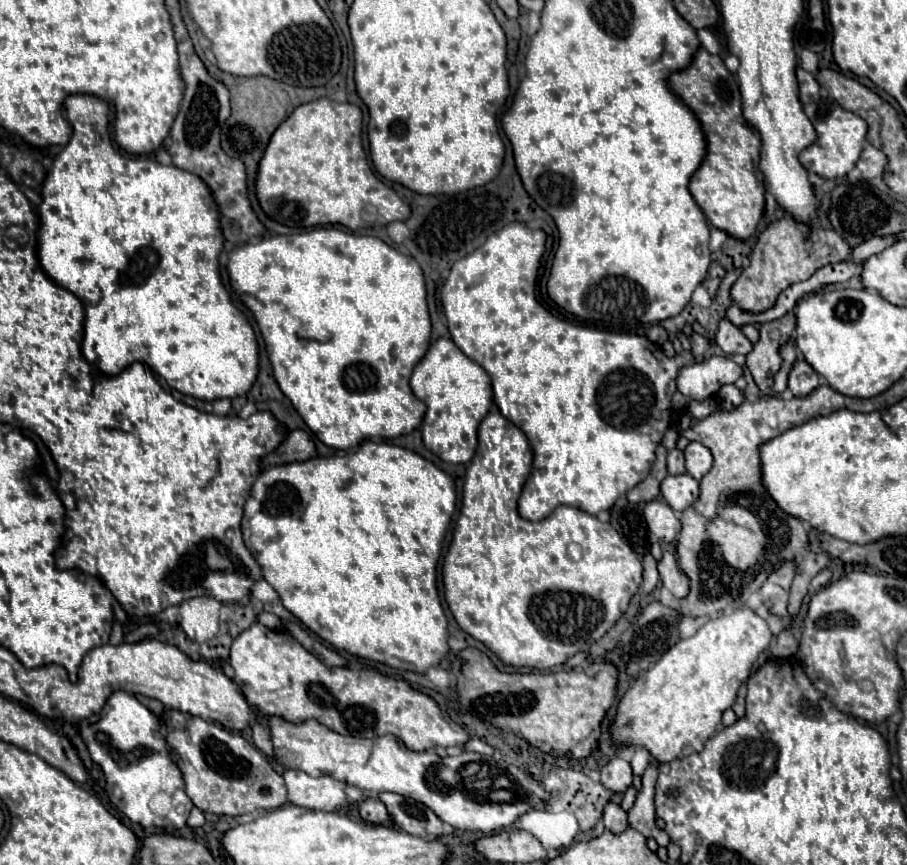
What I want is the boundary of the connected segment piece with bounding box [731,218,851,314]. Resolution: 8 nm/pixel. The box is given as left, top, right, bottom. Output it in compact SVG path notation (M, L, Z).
M781 218L767 226L759 236L751 266L741 272L737 282L731 286L731 300L741 306L741 310L751 314L761 314L775 306L777 296L791 284L811 278L819 268L827 264L845 262L851 258L851 246L833 230L813 232L809 226L797 224L791 218Z

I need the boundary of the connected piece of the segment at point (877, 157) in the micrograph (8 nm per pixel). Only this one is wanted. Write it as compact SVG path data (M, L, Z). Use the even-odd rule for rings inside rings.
M867 142L863 154L861 154L859 162L857 162L857 168L863 172L863 178L867 178L867 180L881 178L885 166L887 166L887 156Z

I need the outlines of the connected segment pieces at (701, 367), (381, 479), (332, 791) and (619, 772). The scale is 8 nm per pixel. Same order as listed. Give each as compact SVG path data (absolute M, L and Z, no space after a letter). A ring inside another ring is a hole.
M715 354L701 364L683 366L677 376L677 390L683 396L701 396L697 400L707 400L723 384L733 384L743 376L743 368L733 356Z
M365 442L361 448L355 452L349 452L345 456L333 456L333 458L311 458L307 462L293 462L285 466L273 466L263 470L251 490L251 496L245 504L245 514L241 522L243 530L243 540L245 546L251 550L255 560L263 568L263 578L277 590L283 606L299 618L309 630L313 630L319 638L335 646L337 650L345 650L353 656L373 660L397 670L409 670L415 674L425 674L429 668L439 666L451 652L447 640L449 640L449 622L443 612L439 592L435 586L437 578L437 562L441 556L441 546L445 532L451 524L451 516L457 506L457 492L455 492L455 482L449 474L439 470L435 464L427 462L419 454L391 446L391 444L373 444Z
M285 770L283 778L289 790L289 800L297 806L323 812L335 812L347 806L345 782L339 782L331 776L313 778L297 770Z
M613 758L601 768L601 782L613 792L625 792L633 782L631 764L623 758Z

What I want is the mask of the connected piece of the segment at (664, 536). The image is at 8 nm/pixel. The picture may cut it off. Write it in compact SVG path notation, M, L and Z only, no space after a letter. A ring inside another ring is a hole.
M651 500L645 506L645 520L654 540L661 540L665 544L673 542L681 532L681 522L673 508L665 500Z

